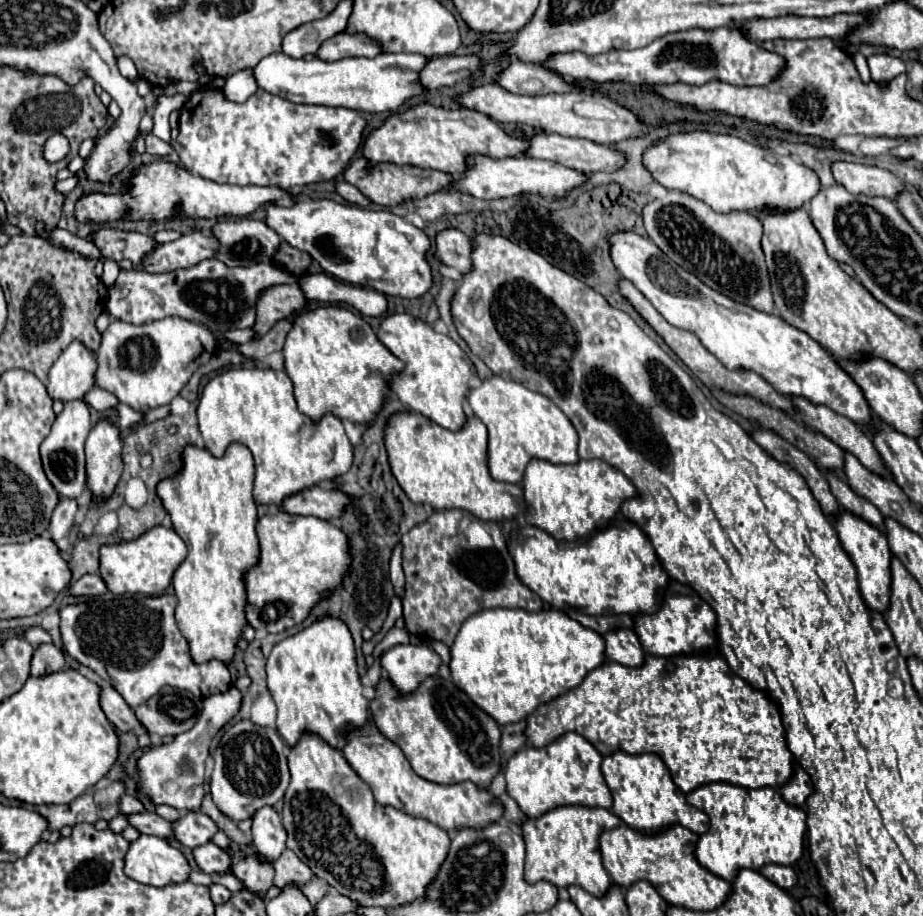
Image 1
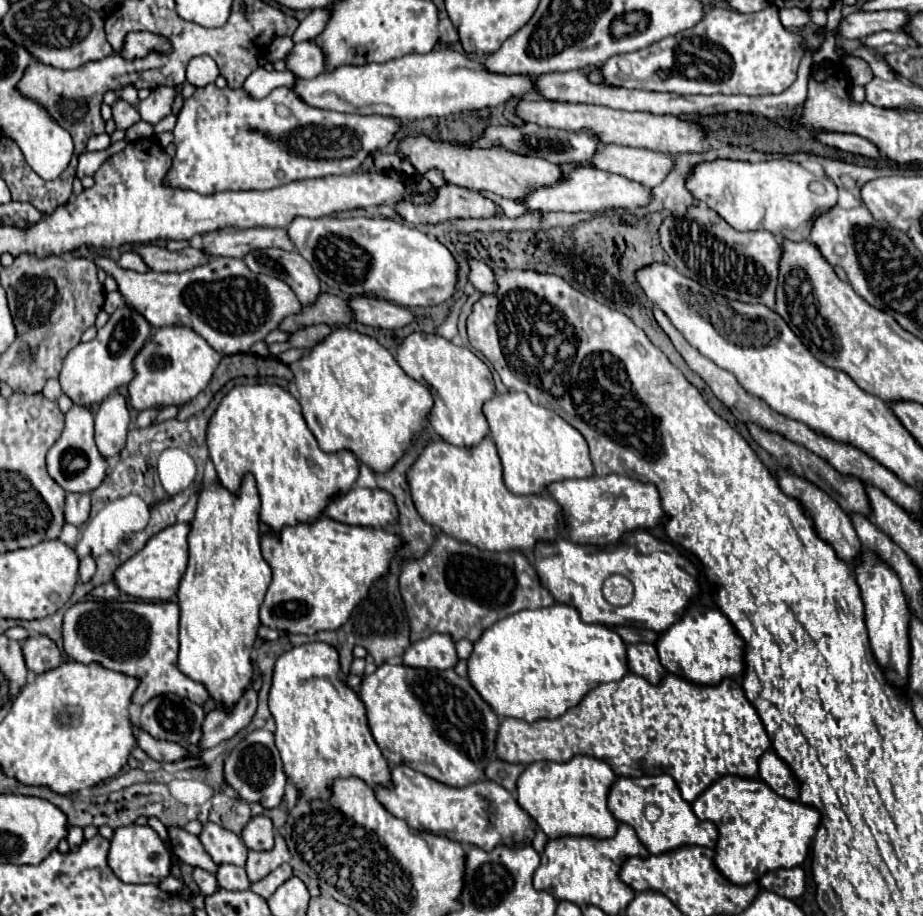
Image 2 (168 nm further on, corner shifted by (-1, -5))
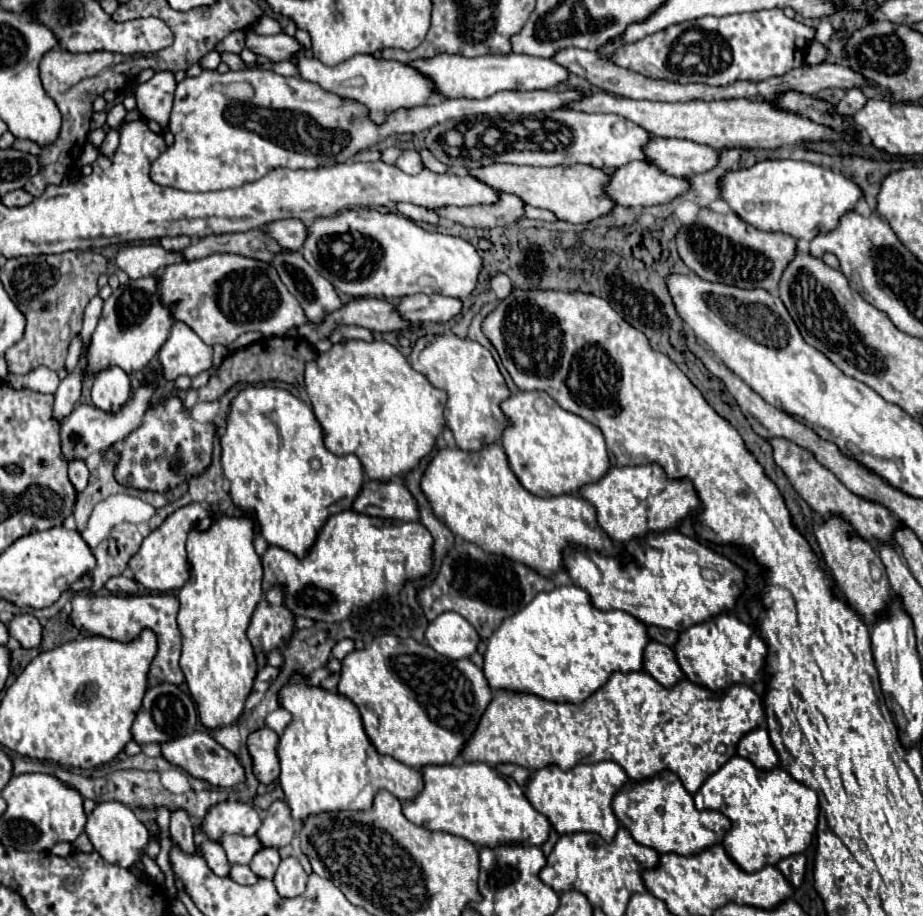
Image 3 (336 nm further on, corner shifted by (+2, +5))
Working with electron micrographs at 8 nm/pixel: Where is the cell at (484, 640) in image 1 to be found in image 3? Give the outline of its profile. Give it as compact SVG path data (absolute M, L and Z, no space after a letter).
M565 585L565 587L557 587L557 589L549 591L549 593L537 593L535 599L527 607L523 607L519 613L515 613L515 615L511 615L511 617L501 621L501 625L487 639L487 649L483 653L483 673L485 673L485 679L487 679L487 683L489 683L489 687L493 691L505 689L505 691L513 691L513 693L537 695L541 699L557 701L557 703L581 703L591 693L595 693L599 687L603 687L607 683L607 679L611 677L611 673L615 673L615 671L623 671L623 673L627 673L627 671L641 671L643 669L643 649L645 649L647 641L649 641L649 637L647 637L647 625L645 623L637 621L635 617L631 617L625 611L599 611L599 609L595 609L591 605L587 591L583 591L577 585Z

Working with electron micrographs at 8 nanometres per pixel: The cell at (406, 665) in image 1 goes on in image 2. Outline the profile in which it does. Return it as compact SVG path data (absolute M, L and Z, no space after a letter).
M432 633L410 645L404 653L404 665L408 667L428 667L428 669L450 669L458 663L456 643L448 633Z

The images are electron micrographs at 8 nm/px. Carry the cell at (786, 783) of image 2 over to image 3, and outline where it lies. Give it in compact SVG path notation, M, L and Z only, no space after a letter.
M759 727L759 729L747 733L737 747L737 755L749 759L761 771L771 771L771 769L779 767L779 757L769 741L765 727Z

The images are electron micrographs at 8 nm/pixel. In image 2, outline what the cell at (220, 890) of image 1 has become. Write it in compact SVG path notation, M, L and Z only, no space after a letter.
M194 867L192 877L194 877L194 881L198 883L198 887L200 887L200 891L202 891L204 895L212 895L212 891L216 891L216 887L218 887L216 877L210 875L208 871L200 869L200 867Z

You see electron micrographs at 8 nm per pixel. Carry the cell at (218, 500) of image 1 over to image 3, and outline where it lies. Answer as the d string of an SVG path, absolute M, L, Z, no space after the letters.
M211 511L211 517L213 521L209 529L199 531L197 527L193 527L189 533L187 561L189 561L191 575L177 595L181 603L177 625L183 639L179 665L183 669L191 697L197 703L199 719L207 729L219 729L227 723L233 723L243 713L245 699L251 693L253 679L257 673L253 645L247 639L247 627L257 603L263 597L263 587L261 587L263 565L253 545L253 521L249 515L229 517L221 511Z

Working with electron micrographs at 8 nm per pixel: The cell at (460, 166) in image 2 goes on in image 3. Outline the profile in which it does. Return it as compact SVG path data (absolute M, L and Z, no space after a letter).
M493 163L487 167L469 169L471 177L485 181L489 187L521 197L527 205L547 209L555 213L557 219L569 223L589 223L591 219L605 215L615 205L603 195L603 185L609 177L601 169L593 169L589 165L555 165L555 167L531 167L531 165L515 165L515 163Z

